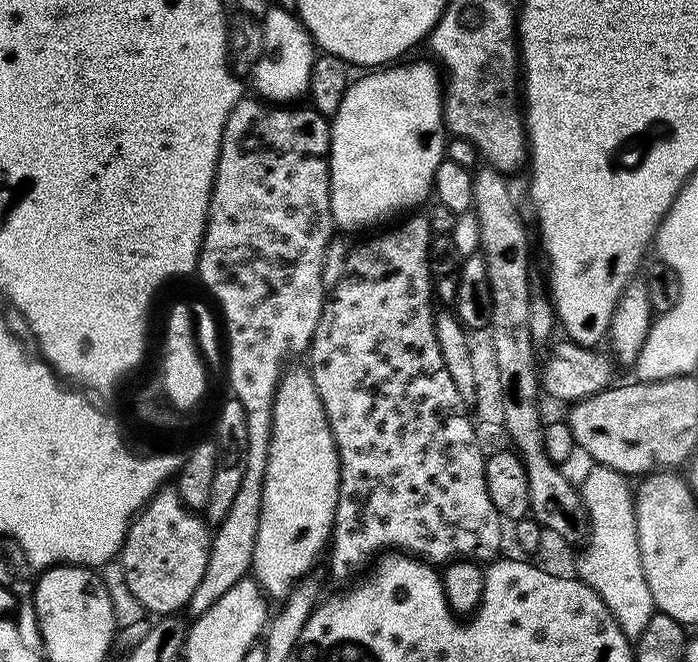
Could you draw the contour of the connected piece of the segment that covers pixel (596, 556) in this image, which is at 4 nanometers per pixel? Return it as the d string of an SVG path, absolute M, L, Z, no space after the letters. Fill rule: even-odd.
M595 466L586 474L586 480L579 485L578 491L588 513L588 533L586 543L575 557L575 575L599 594L602 602L614 614L614 622L629 636L635 638L646 630L646 622L650 622L654 607L650 587L642 570L641 555L638 548L638 526L635 520L634 488L629 477L618 470Z

